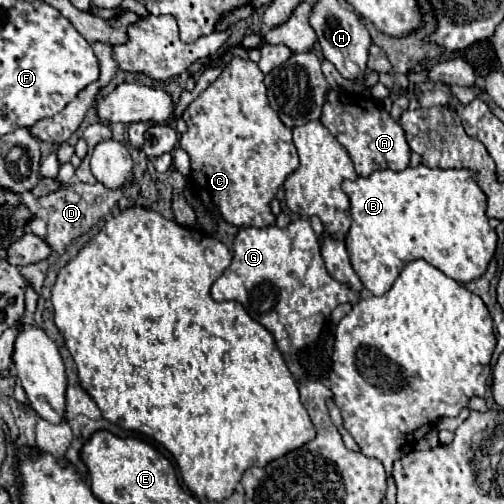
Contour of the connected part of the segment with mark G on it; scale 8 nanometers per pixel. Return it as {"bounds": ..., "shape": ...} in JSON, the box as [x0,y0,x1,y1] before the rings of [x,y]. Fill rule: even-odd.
{"bounds":[211,220,359,354],"shape":[[[293,220],[289,226],[279,228],[279,226],[267,226],[267,228],[241,228],[233,242],[233,262],[231,266],[215,280],[211,288],[211,296],[217,302],[223,300],[235,300],[243,304],[247,314],[263,324],[273,336],[283,354],[295,354],[303,346],[313,344],[329,314],[335,310],[335,306],[343,302],[357,304],[359,294],[353,292],[347,284],[341,284],[329,276],[325,270],[323,258],[321,258],[321,246],[317,242],[317,236],[309,224],[309,220]]]}

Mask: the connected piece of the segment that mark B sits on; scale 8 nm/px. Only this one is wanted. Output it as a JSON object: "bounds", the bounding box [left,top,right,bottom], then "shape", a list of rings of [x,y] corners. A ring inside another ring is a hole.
{"bounds":[343,164,497,296],"shape":[[[419,164],[417,168],[405,168],[401,172],[377,170],[367,178],[345,180],[343,190],[351,200],[353,216],[353,224],[345,238],[345,246],[351,256],[353,270],[361,278],[365,290],[369,290],[373,296],[385,294],[397,280],[399,272],[409,262],[419,258],[427,260],[443,274],[461,284],[477,280],[485,274],[487,264],[491,262],[497,248],[497,232],[489,226],[489,218],[485,216],[487,196],[483,194],[475,176],[467,168],[431,170],[425,164]]]}

